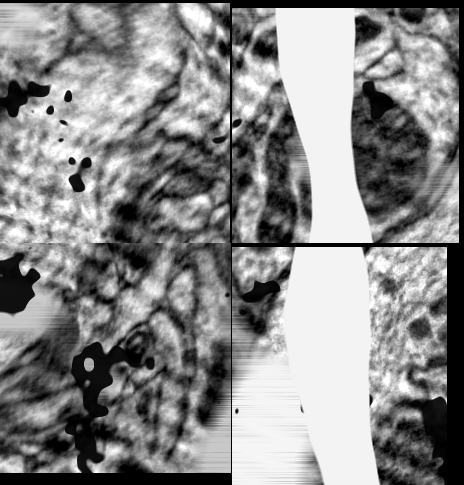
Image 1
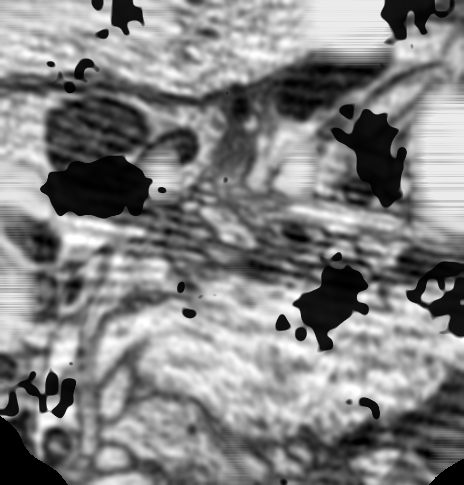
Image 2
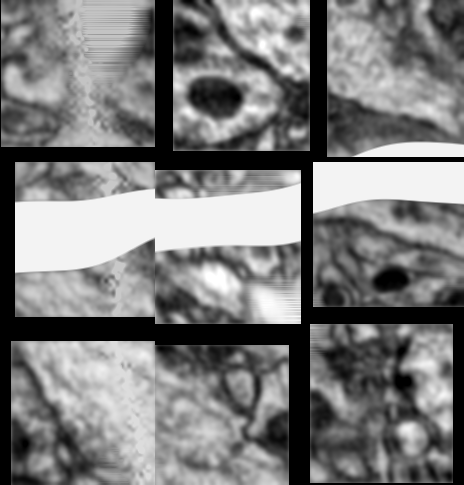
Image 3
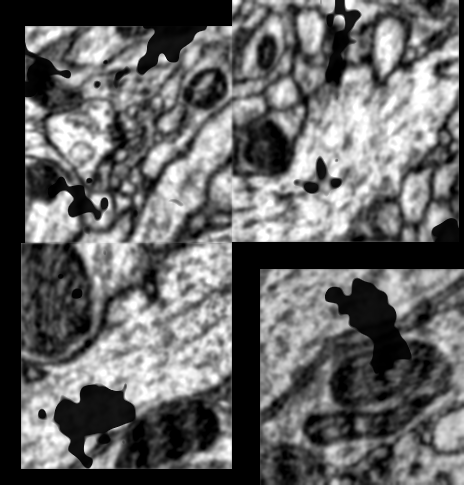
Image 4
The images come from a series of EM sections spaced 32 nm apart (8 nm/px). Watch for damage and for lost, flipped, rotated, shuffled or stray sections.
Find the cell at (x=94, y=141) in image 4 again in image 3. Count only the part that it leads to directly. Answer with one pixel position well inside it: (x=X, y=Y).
(x=433, y=365)

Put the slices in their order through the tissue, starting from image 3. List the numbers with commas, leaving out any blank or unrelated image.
3, 1, 2, 4

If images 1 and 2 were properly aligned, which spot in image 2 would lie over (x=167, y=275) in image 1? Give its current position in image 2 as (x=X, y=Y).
(x=289, y=203)

